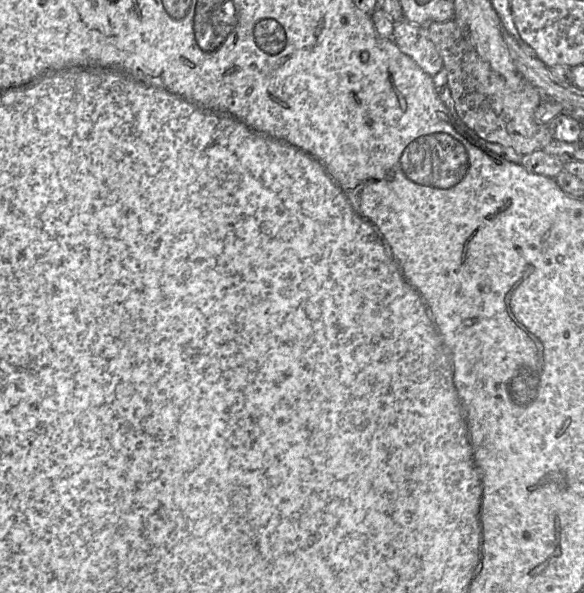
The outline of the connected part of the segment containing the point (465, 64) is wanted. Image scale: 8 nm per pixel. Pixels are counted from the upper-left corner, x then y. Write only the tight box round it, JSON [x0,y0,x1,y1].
[426,20,554,156]

